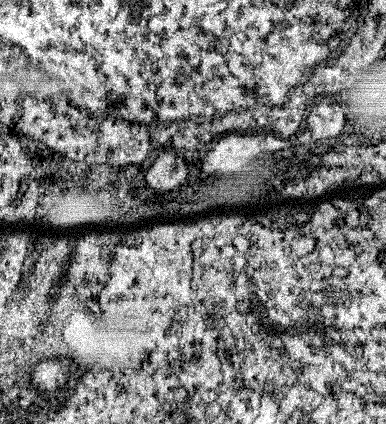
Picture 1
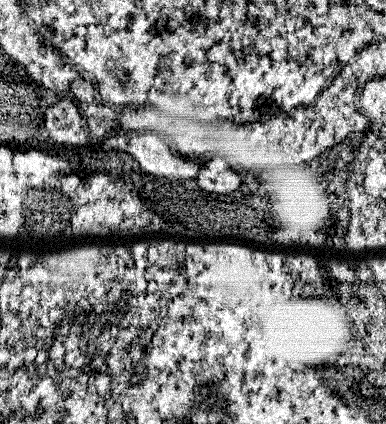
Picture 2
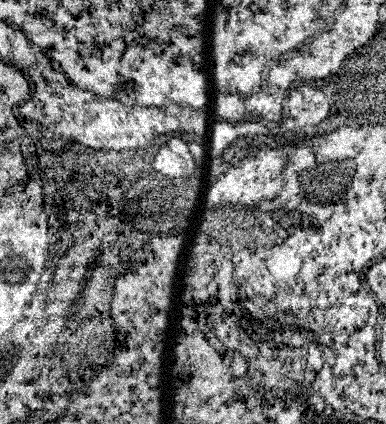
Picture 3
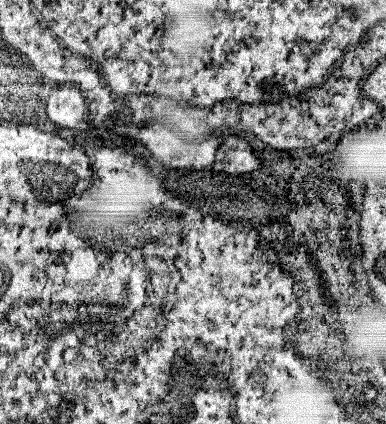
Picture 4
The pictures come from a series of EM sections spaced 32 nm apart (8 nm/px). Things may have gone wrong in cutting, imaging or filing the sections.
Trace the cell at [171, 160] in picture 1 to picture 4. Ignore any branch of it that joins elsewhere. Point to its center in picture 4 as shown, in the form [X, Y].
[236, 158]

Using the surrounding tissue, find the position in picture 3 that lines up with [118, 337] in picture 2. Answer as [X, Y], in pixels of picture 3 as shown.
[251, 354]

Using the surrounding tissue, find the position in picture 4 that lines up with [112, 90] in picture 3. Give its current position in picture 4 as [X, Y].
[283, 89]

